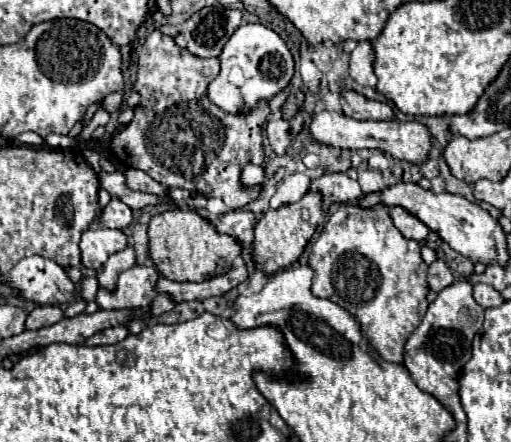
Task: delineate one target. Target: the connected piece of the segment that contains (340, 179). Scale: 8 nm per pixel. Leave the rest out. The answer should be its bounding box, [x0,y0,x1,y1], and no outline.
[310,173,364,211]

